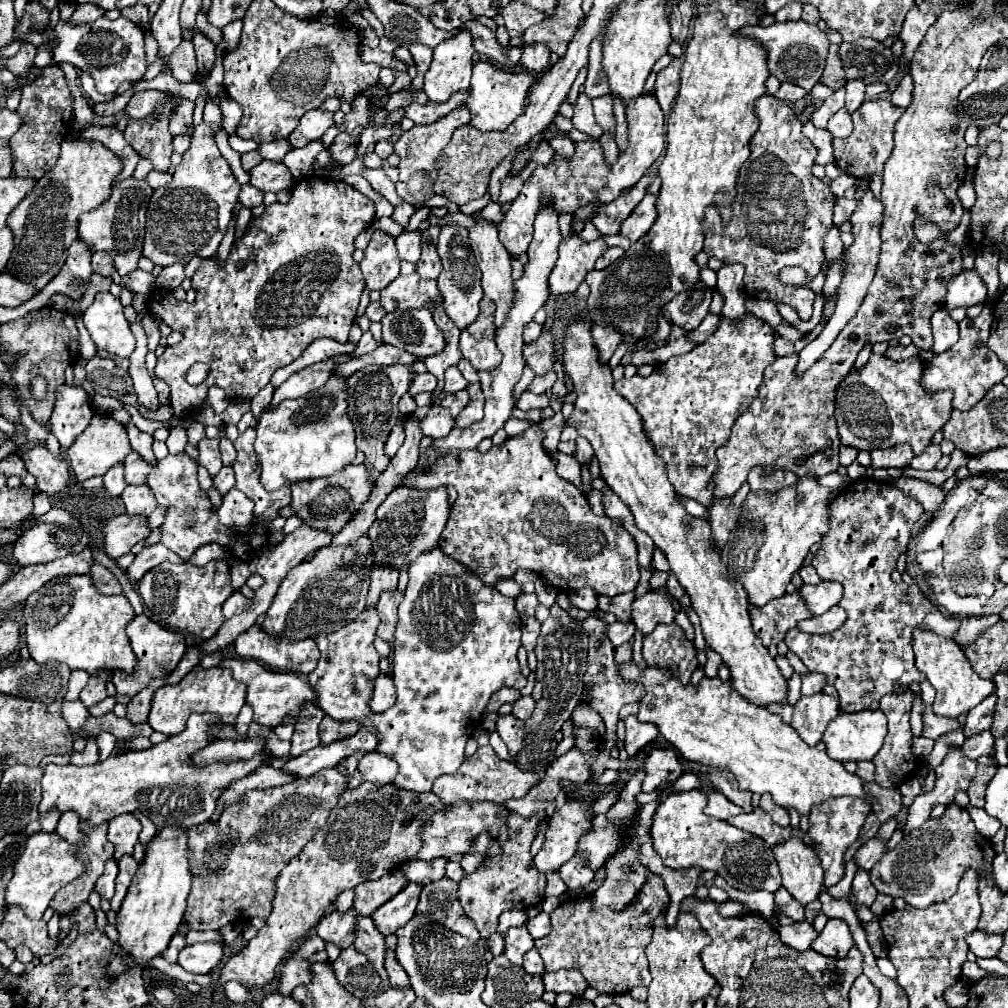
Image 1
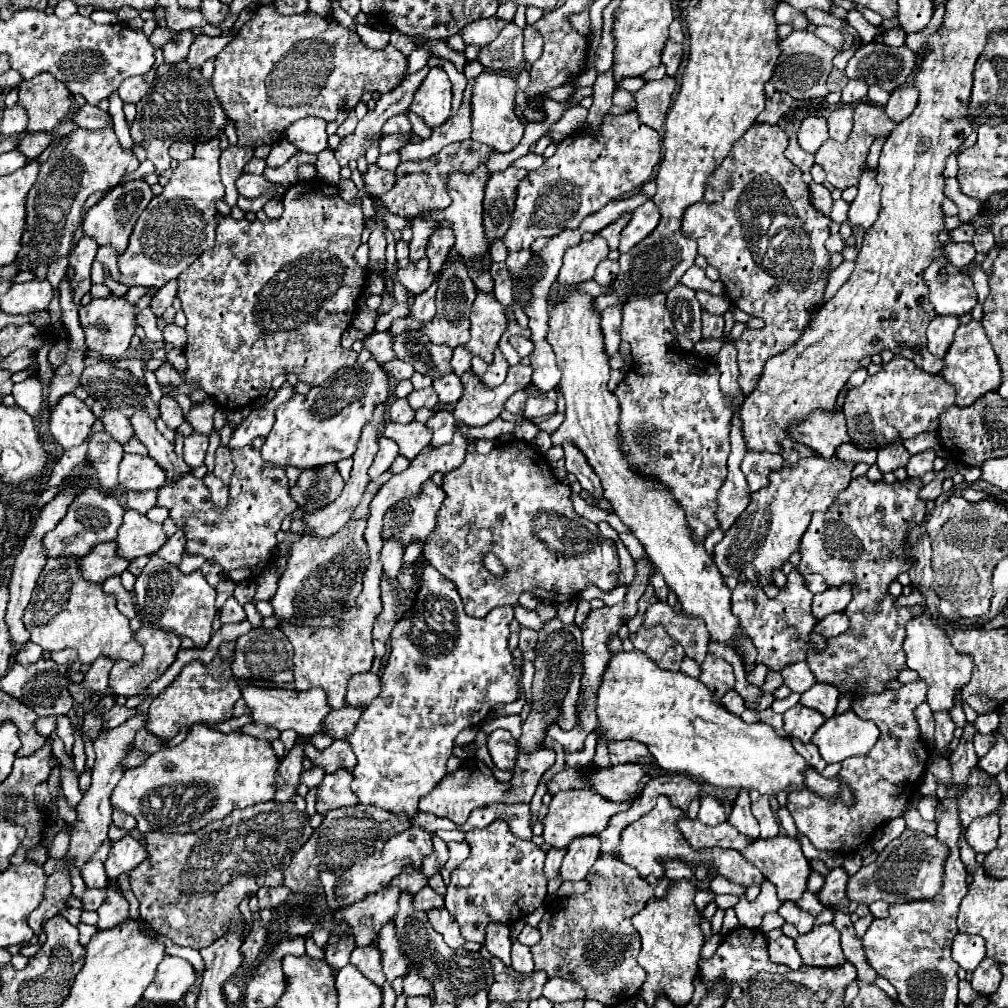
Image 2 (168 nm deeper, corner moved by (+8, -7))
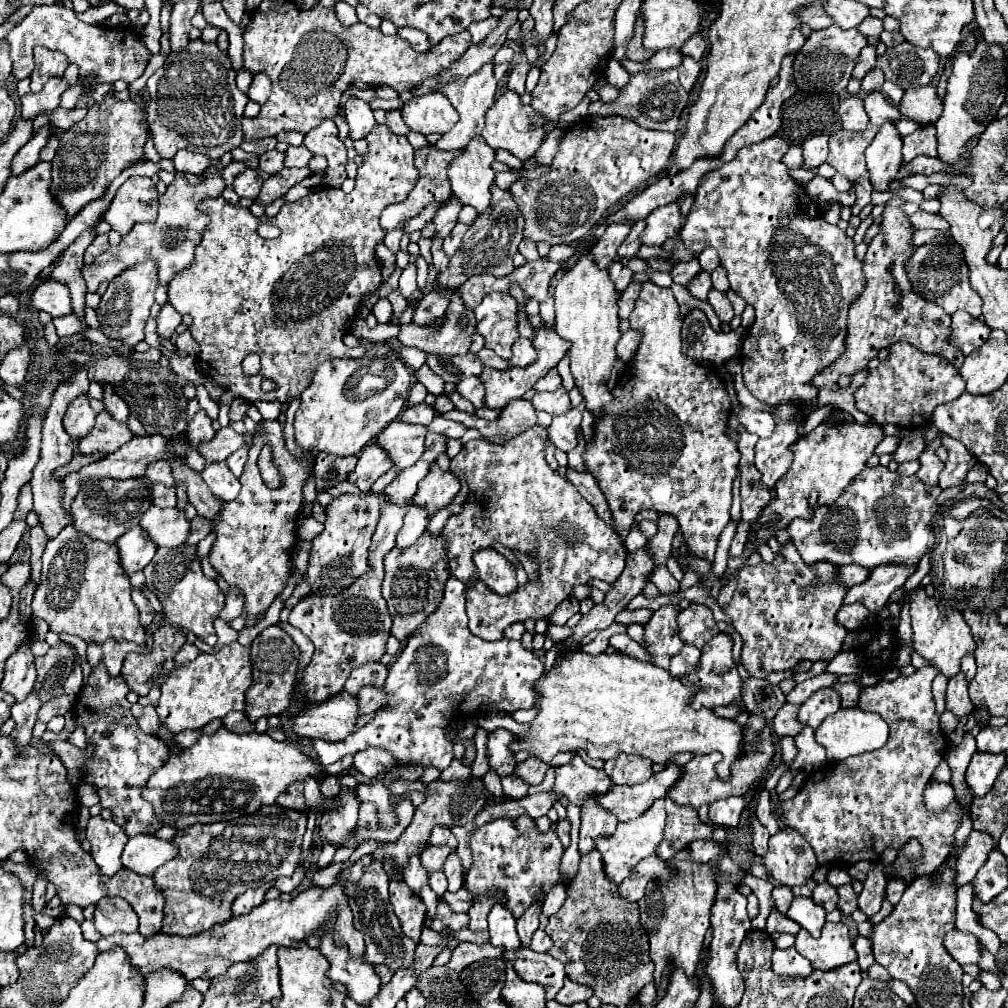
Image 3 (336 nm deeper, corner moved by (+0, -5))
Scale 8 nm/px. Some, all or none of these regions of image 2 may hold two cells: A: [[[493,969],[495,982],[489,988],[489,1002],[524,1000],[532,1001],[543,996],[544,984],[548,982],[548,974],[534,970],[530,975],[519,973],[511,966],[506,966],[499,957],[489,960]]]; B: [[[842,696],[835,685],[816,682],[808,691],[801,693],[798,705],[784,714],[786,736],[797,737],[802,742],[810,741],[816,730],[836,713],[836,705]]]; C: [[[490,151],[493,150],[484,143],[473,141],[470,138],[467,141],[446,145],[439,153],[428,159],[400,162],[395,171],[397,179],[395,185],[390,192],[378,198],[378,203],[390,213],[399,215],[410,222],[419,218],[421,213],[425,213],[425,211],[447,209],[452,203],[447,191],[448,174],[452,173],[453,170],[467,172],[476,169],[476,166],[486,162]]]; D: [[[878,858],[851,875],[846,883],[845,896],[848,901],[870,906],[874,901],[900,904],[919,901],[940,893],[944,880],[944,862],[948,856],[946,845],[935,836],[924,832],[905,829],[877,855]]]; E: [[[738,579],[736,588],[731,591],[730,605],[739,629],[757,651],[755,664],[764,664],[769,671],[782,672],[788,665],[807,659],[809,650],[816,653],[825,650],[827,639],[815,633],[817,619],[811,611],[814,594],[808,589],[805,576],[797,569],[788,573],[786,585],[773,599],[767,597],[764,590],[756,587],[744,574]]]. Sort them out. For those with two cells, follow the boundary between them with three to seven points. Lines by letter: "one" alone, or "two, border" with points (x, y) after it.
A: one
B: two, border (799, 704), (802, 703), (819, 711), (826, 718)
C: one
D: one
E: one

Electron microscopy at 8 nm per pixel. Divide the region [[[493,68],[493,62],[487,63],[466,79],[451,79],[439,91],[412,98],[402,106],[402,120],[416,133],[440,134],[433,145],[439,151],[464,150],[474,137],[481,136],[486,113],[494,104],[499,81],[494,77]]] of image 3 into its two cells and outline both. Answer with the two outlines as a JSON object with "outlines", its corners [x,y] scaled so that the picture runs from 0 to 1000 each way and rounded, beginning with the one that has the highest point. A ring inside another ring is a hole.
{"outlines":[[[[489,62],[483,63],[475,70],[472,70],[472,73],[468,73],[462,78],[447,78],[444,83],[436,88],[440,95],[444,96],[445,101],[451,105],[455,119],[448,128],[437,135],[437,138],[430,144],[431,147],[436,148],[436,150],[460,149],[470,136],[477,135],[482,112],[485,106],[490,103],[492,87],[495,82],[488,71],[489,67]]],[[[437,89],[409,97],[399,105],[398,114],[406,128],[422,135],[428,132],[438,135],[455,119],[451,105]]]]}

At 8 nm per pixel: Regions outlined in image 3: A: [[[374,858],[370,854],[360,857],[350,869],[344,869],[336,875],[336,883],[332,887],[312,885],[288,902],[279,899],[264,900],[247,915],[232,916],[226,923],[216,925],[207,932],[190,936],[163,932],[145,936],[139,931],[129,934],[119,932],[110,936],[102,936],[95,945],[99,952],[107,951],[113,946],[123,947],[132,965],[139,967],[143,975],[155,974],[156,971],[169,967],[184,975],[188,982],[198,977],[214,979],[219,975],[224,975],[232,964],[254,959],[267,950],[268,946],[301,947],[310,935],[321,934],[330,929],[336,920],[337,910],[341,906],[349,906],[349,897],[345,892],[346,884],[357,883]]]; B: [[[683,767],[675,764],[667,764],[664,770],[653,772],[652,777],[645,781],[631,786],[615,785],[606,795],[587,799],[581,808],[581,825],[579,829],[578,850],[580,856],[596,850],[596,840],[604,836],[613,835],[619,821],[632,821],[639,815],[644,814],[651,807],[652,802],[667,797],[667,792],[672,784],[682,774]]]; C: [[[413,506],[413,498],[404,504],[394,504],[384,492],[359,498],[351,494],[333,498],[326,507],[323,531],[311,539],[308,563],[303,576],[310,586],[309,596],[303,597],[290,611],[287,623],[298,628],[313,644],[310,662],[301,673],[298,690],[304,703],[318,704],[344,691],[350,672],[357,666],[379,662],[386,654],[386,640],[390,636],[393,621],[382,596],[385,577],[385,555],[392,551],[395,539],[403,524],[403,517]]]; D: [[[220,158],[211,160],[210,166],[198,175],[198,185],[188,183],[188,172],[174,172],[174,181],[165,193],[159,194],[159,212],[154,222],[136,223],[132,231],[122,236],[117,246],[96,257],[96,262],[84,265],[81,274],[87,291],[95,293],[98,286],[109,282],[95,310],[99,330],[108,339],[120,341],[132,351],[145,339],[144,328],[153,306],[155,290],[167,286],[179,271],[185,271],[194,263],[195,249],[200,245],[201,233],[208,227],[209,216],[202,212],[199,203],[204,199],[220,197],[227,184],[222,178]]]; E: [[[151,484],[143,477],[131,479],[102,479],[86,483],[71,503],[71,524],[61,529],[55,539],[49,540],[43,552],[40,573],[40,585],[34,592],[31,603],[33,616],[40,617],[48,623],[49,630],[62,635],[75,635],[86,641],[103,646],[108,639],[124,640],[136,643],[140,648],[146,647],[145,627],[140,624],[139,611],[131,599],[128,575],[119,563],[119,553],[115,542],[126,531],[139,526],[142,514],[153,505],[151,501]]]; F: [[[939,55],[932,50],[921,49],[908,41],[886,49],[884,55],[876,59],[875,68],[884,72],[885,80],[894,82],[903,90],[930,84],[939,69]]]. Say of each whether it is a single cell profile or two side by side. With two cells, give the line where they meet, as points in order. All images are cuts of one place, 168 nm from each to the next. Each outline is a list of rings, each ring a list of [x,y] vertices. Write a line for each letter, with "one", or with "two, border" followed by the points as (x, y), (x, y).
A: one
B: two, border (595, 798), (607, 810), (618, 821)
C: two, border (376, 494), (379, 517), (370, 537), (367, 569), (352, 584), (337, 593), (309, 596)
D: two, border (108, 281), (137, 262), (151, 259), (155, 263), (158, 285)
E: two, border (71, 523), (76, 529), (90, 538), (114, 544)
F: one

